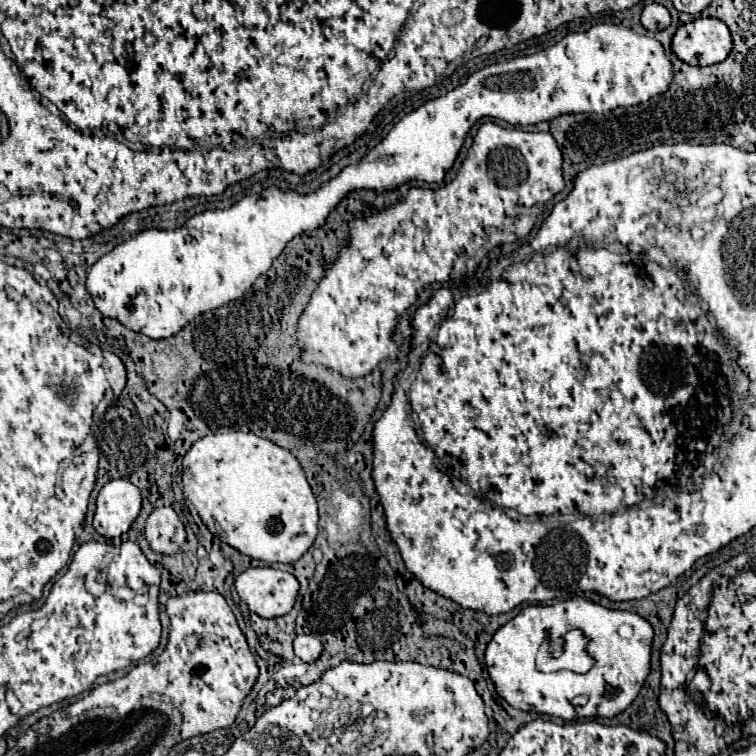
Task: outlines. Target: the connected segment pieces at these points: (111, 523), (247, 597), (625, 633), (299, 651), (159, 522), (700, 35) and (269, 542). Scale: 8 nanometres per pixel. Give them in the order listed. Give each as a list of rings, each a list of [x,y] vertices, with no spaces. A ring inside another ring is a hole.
[[[113,479],[97,495],[93,527],[107,539],[119,539],[141,511],[141,493],[127,479]]]
[[[257,567],[241,573],[235,579],[241,601],[259,617],[277,619],[287,615],[299,593],[299,581],[281,569]]]
[[[573,597],[555,605],[527,605],[521,609],[521,613],[499,627],[485,649],[485,665],[489,671],[489,677],[495,685],[495,691],[515,709],[521,711],[535,711],[541,715],[559,717],[565,721],[571,719],[591,719],[591,717],[615,717],[621,711],[625,711],[633,699],[639,695],[649,671],[651,671],[651,643],[653,643],[653,627],[647,619],[633,611],[617,611],[607,609],[599,603],[593,603],[583,597]],[[579,629],[587,639],[587,651],[595,659],[595,665],[585,673],[571,673],[571,671],[559,671],[559,673],[541,673],[537,669],[537,651],[543,643],[549,643],[551,631],[571,631]]]
[[[297,635],[295,637],[295,655],[301,657],[305,663],[311,663],[315,659],[319,659],[323,645],[319,639],[315,639],[313,635]]]
[[[171,507],[155,509],[145,525],[145,537],[153,551],[175,555],[185,543],[185,527]]]
[[[701,17],[681,25],[673,37],[675,55],[689,65],[715,65],[733,49],[729,27],[713,17]]]
[[[253,433],[201,437],[183,457],[183,493],[223,543],[265,563],[293,563],[317,537],[317,501],[293,453]]]

